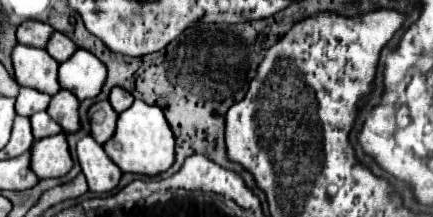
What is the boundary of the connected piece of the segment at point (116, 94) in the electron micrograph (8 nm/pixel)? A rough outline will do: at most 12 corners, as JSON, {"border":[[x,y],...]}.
{"border":[[124,88],[110,90],[110,104],[124,112],[132,102],[132,94]]}

